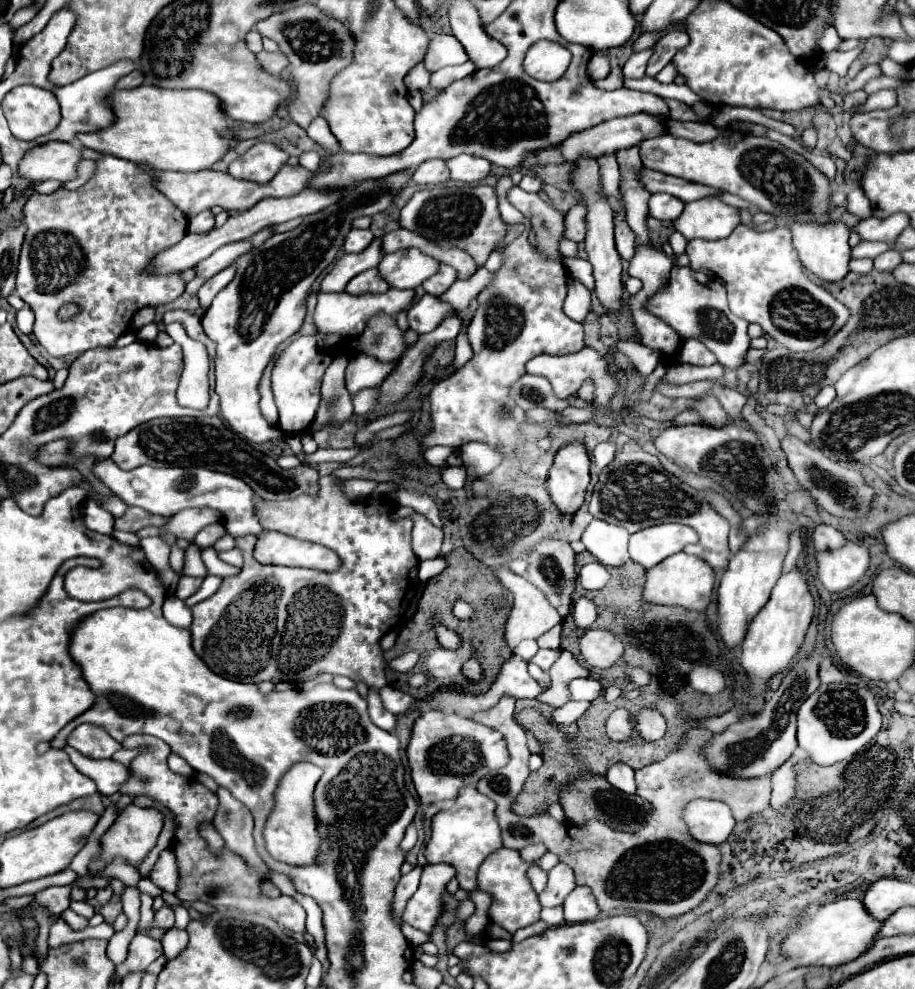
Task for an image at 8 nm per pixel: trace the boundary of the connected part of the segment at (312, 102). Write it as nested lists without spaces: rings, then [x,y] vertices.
[[[315,3],[293,7],[291,11],[273,13],[265,21],[259,21],[255,29],[263,37],[277,41],[279,49],[287,55],[291,77],[297,87],[295,99],[289,103],[289,115],[297,125],[307,129],[309,123],[319,115],[325,101],[329,99],[331,77],[343,71],[343,67],[351,65],[355,37],[351,35],[351,31],[347,31],[347,27],[343,27],[343,23],[331,19],[329,15],[323,15],[323,11],[315,7]]]

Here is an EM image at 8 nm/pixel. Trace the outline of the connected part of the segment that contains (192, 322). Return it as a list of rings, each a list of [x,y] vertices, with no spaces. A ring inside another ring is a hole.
[[[171,311],[173,312],[165,312],[163,315],[163,323],[165,325],[172,322],[181,323],[191,339],[195,339],[195,341],[199,341],[199,343],[203,343],[203,345],[207,347],[207,351],[209,351],[209,359],[213,361],[213,357],[215,357],[215,343],[213,343],[211,339],[207,339],[207,335],[205,335],[205,331],[203,331],[203,327],[201,327],[201,323],[199,323],[201,319],[199,319],[197,315],[193,315],[193,313],[189,313],[189,311]]]

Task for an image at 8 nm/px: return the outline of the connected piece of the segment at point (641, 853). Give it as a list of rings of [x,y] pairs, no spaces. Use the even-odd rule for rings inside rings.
[[[505,697],[493,709],[475,713],[471,717],[505,733],[507,749],[511,755],[511,763],[481,779],[477,783],[477,789],[483,795],[491,797],[497,805],[495,815],[505,847],[523,849],[533,843],[543,843],[547,851],[555,853],[575,871],[577,885],[591,887],[603,913],[609,913],[613,909],[633,909],[651,913],[659,919],[671,919],[693,911],[707,899],[707,895],[719,881],[721,853],[715,845],[695,841],[687,825],[683,823],[683,807],[691,799],[715,797],[717,801],[727,803],[736,822],[745,821],[769,807],[771,775],[765,775],[761,779],[729,779],[727,775],[719,775],[711,767],[709,757],[703,753],[703,747],[713,737],[713,731],[693,729],[685,735],[685,743],[681,745],[681,749],[669,753],[655,765],[647,765],[635,771],[637,795],[653,805],[651,817],[637,833],[621,833],[597,821],[587,823],[587,827],[561,825],[559,821],[549,817],[549,813],[533,817],[515,815],[511,811],[511,805],[523,789],[529,749],[525,741],[525,729],[515,721],[513,711],[515,699]]]

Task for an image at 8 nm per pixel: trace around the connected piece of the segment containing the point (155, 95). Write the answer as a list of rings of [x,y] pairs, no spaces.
[[[141,85],[129,91],[115,91],[111,95],[115,123],[91,135],[79,135],[79,141],[103,155],[113,155],[133,163],[143,163],[151,171],[199,171],[209,169],[233,149],[235,137],[223,137],[223,131],[233,133],[219,99],[199,89],[161,89],[155,85]]]

